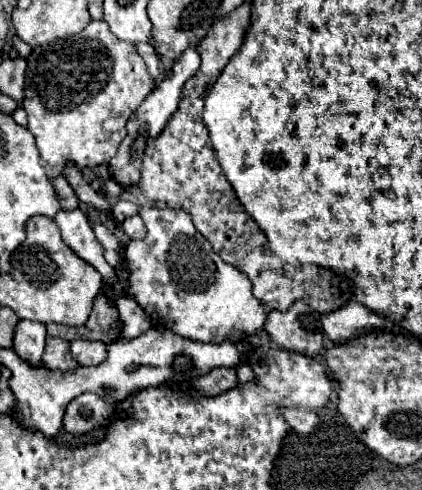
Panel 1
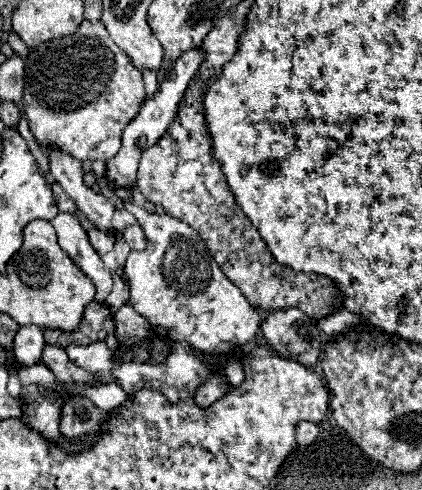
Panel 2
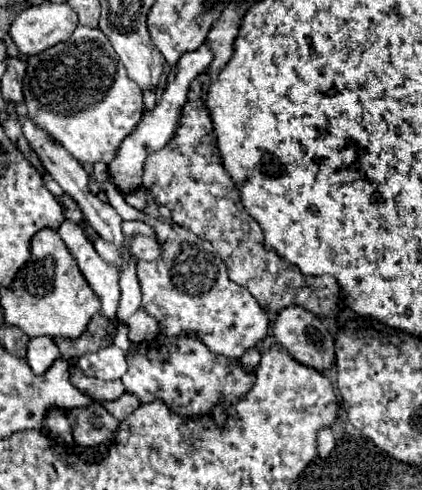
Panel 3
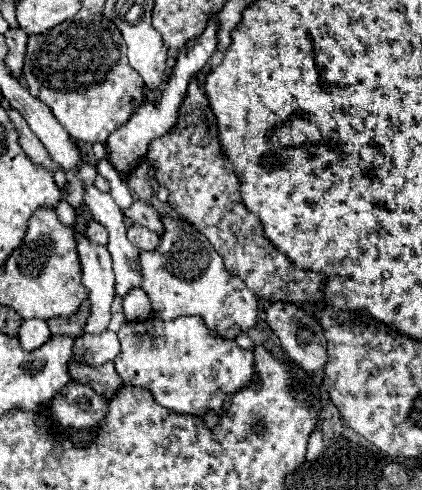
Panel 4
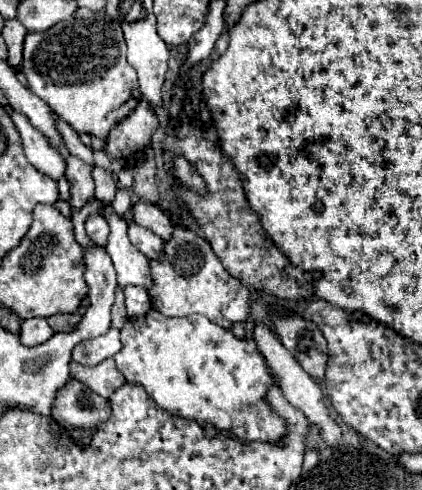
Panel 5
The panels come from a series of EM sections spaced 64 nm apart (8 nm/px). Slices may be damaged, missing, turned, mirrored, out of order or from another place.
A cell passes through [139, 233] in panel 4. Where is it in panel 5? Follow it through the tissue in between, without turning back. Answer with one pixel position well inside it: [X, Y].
[152, 247]

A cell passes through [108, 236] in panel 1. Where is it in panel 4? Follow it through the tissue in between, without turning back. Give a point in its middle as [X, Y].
[96, 232]

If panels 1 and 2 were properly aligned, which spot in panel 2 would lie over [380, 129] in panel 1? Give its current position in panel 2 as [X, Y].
[378, 135]

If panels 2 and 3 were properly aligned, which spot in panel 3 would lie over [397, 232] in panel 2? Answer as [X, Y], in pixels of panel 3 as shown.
[404, 229]

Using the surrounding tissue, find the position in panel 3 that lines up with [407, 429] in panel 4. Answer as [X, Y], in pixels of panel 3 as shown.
[419, 431]

